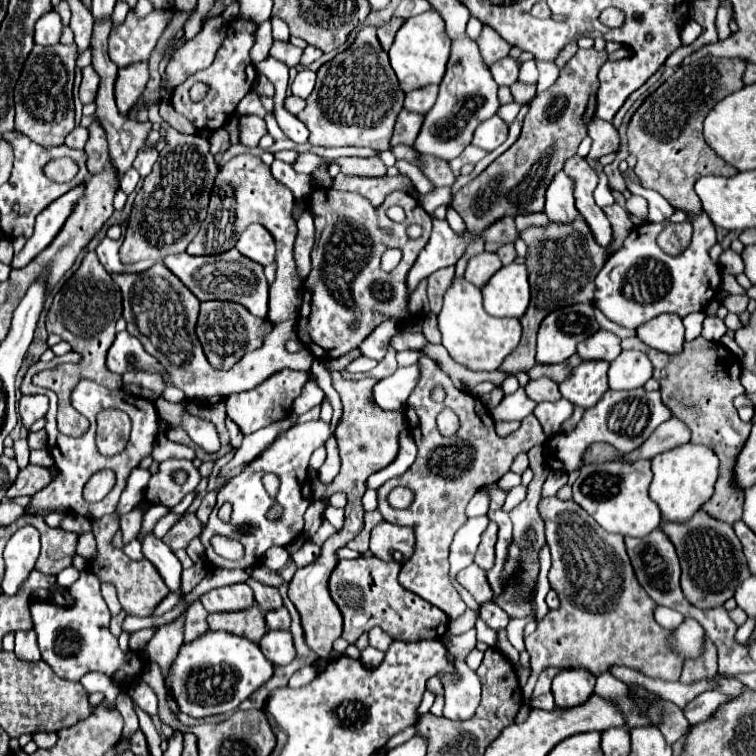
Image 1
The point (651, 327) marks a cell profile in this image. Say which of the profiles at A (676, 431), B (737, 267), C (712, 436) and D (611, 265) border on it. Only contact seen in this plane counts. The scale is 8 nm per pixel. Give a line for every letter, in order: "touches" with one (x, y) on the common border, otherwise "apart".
A: apart
B: apart
C: touches (657, 349)
D: touches (657, 315)

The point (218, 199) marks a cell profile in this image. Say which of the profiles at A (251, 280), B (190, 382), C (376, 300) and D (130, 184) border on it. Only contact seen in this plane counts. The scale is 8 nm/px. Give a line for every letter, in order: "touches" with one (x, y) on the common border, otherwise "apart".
A: touches (209, 254)
B: touches (284, 321)
C: touches (302, 300)
D: apart

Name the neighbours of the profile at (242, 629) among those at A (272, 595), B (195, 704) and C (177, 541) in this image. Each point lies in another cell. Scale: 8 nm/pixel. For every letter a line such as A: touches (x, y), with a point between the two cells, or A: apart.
A: touches (260, 608)
B: touches (234, 634)
C: apart

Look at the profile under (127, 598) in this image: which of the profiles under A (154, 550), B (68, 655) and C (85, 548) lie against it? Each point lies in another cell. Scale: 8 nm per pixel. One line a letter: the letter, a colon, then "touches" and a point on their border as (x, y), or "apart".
A: touches (159, 573)
B: touches (94, 575)
C: touches (95, 546)

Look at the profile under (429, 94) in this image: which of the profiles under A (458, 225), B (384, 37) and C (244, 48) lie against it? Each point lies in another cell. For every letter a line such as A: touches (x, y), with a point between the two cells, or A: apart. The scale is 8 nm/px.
A: apart
B: apart
C: apart

